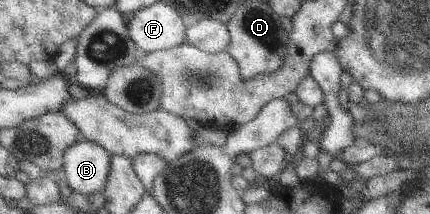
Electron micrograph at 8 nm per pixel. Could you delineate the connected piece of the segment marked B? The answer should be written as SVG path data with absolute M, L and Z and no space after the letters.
M81 138L64 154L61 177L72 191L91 197L105 188L111 157L98 142Z

